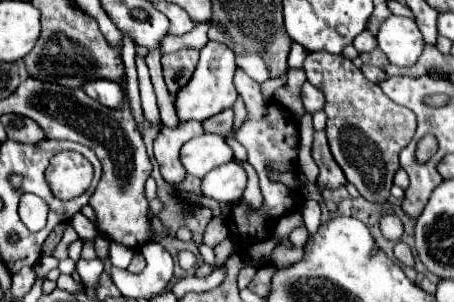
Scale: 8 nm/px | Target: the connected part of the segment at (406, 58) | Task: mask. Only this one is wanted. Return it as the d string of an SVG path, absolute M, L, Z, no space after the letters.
M401 16L387 18L381 24L377 38L379 38L379 48L387 54L389 62L401 68L413 66L425 48L417 24Z

